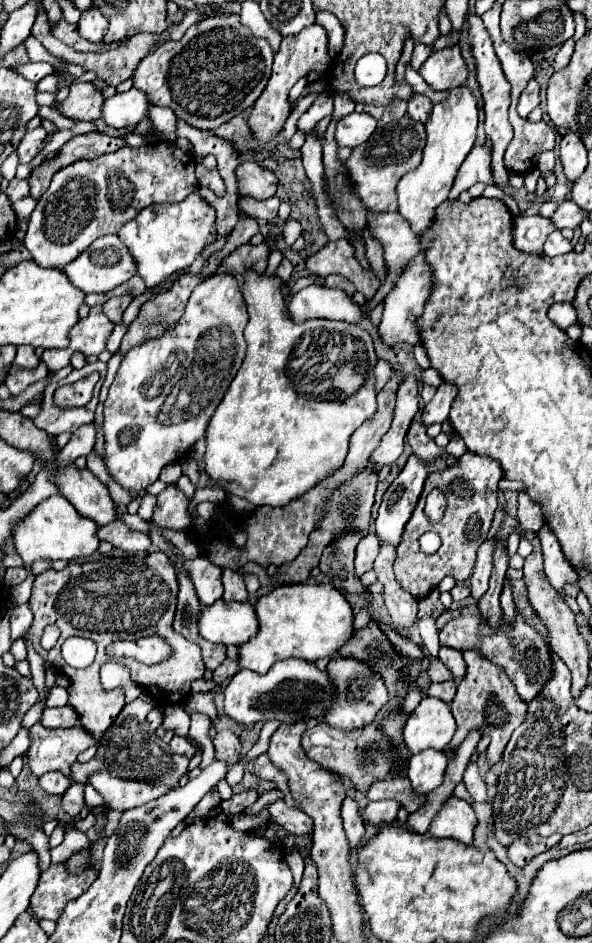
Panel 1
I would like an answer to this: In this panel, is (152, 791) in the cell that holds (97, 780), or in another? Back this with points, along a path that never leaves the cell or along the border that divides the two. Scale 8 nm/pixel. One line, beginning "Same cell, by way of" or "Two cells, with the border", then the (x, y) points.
Same cell, by way of (123, 800)

